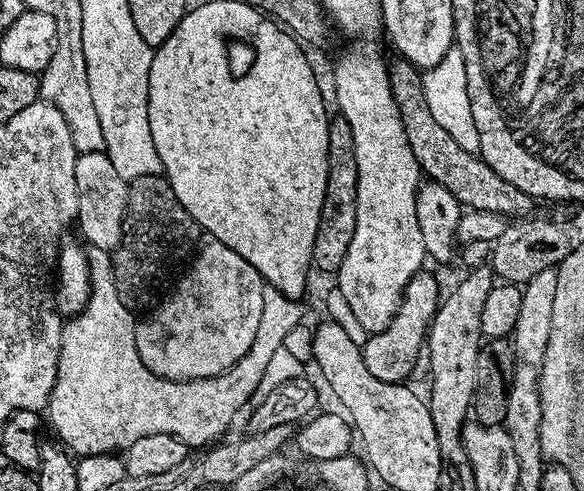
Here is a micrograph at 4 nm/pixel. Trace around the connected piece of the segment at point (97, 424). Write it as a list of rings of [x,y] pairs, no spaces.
[[[88,247],[88,272],[90,273],[90,293],[86,305],[64,324],[62,345],[58,357],[58,377],[48,398],[46,419],[52,422],[56,430],[55,438],[73,456],[111,455],[123,452],[134,441],[150,437],[150,433],[166,433],[178,437],[189,449],[207,448],[221,438],[220,435],[236,419],[240,410],[252,402],[254,389],[262,382],[262,376],[277,349],[282,349],[292,335],[292,330],[300,323],[304,311],[300,299],[286,297],[278,289],[265,286],[262,293],[262,317],[258,321],[258,333],[254,333],[254,345],[239,361],[223,375],[211,375],[205,379],[163,379],[156,375],[138,357],[136,348],[137,316],[118,297],[114,289],[112,256],[109,252]]]

